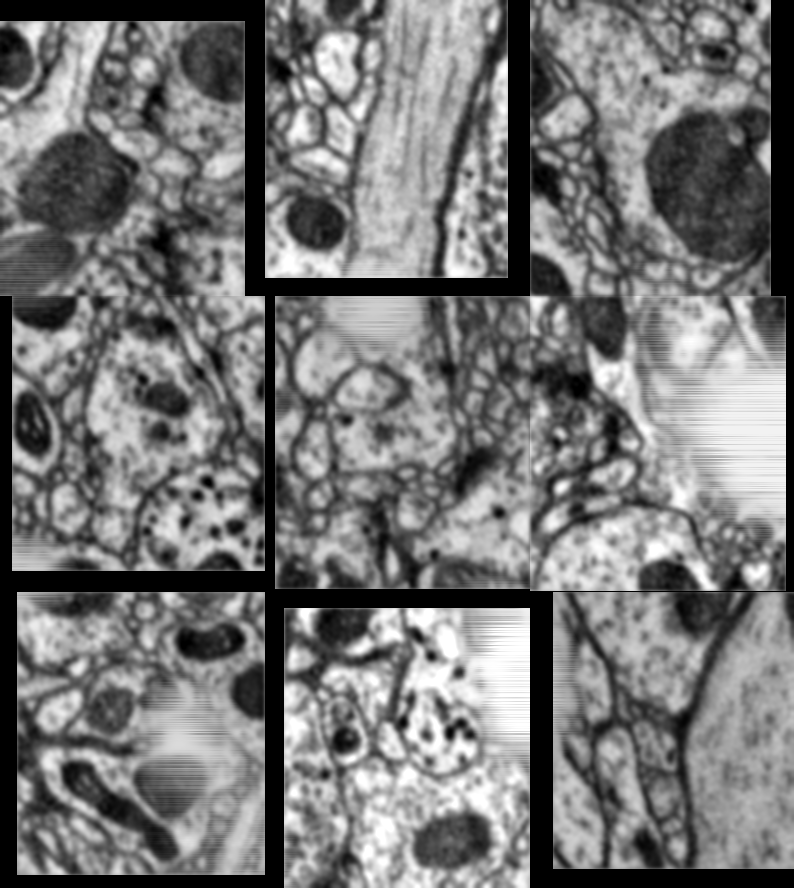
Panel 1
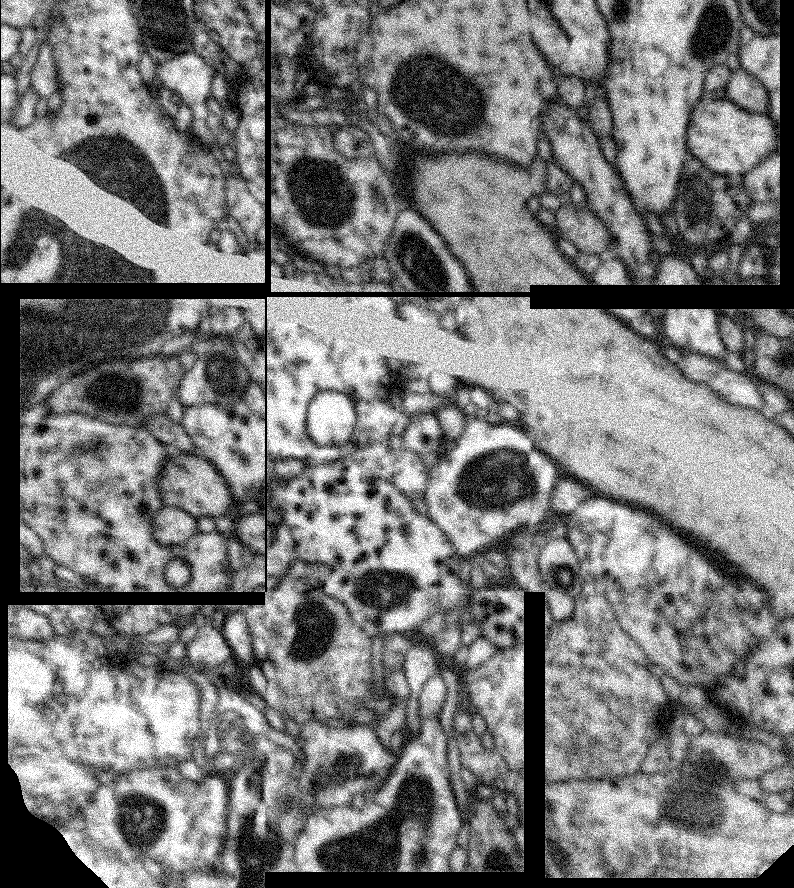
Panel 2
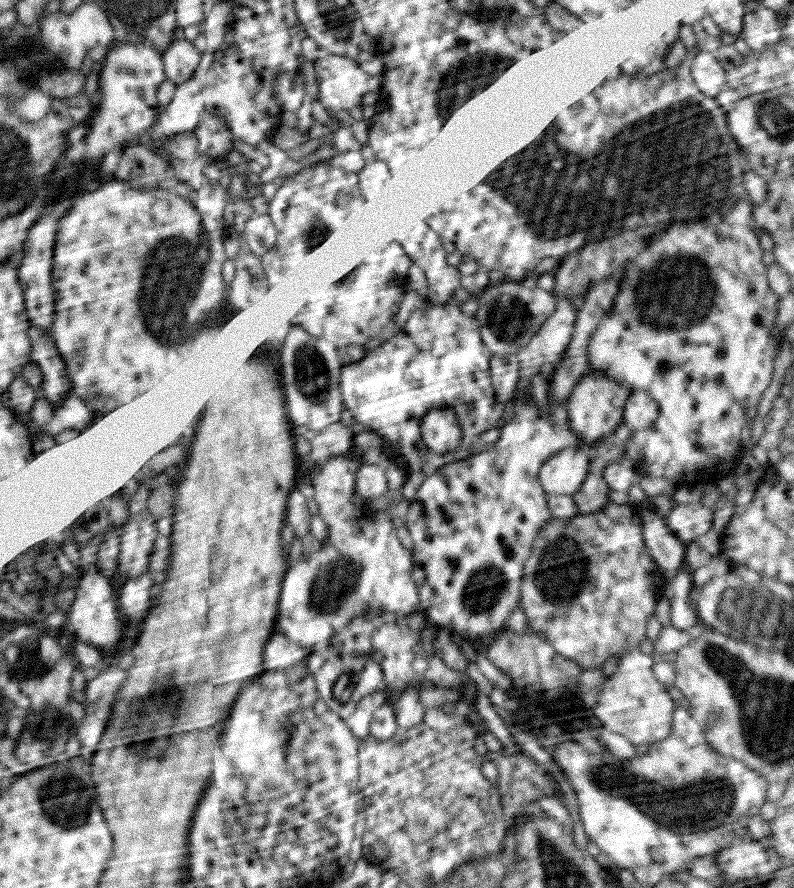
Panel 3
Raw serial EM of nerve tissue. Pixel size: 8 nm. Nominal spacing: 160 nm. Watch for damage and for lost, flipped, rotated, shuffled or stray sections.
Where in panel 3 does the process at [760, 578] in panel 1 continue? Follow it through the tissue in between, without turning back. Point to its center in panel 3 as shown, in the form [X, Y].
[261, 231]

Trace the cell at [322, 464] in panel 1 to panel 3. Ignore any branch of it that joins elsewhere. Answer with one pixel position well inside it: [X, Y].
[566, 474]

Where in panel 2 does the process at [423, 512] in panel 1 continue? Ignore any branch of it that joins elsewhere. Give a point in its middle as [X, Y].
[209, 649]

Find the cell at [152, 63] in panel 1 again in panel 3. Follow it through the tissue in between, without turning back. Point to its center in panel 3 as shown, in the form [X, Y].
[761, 29]

